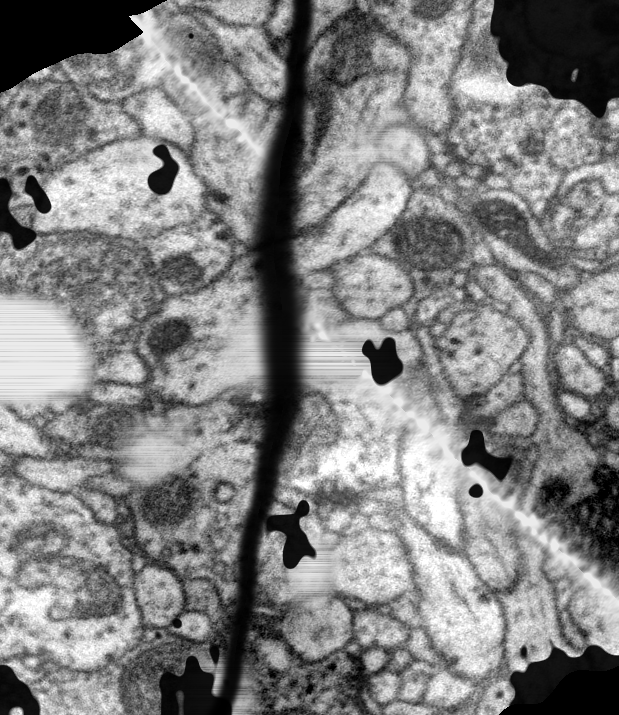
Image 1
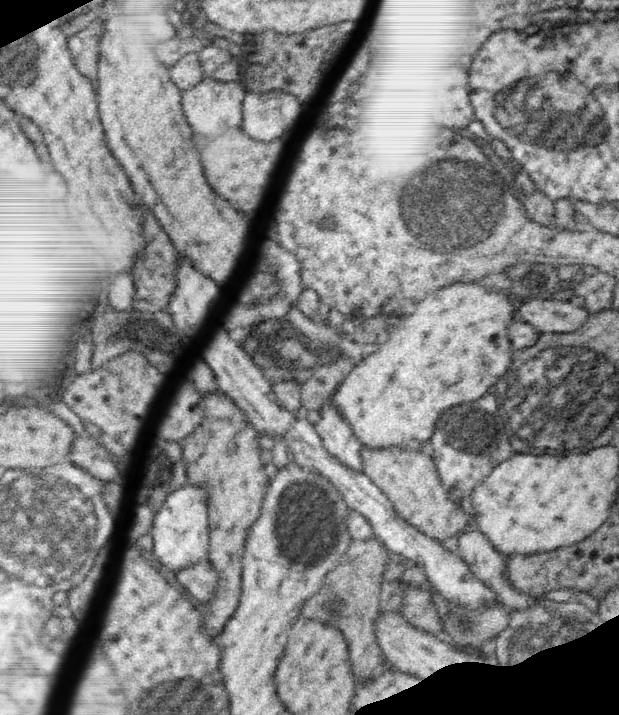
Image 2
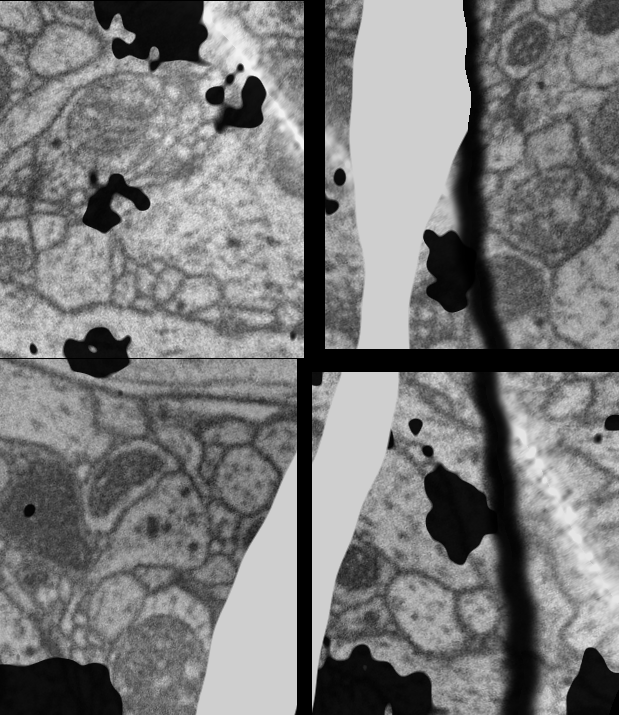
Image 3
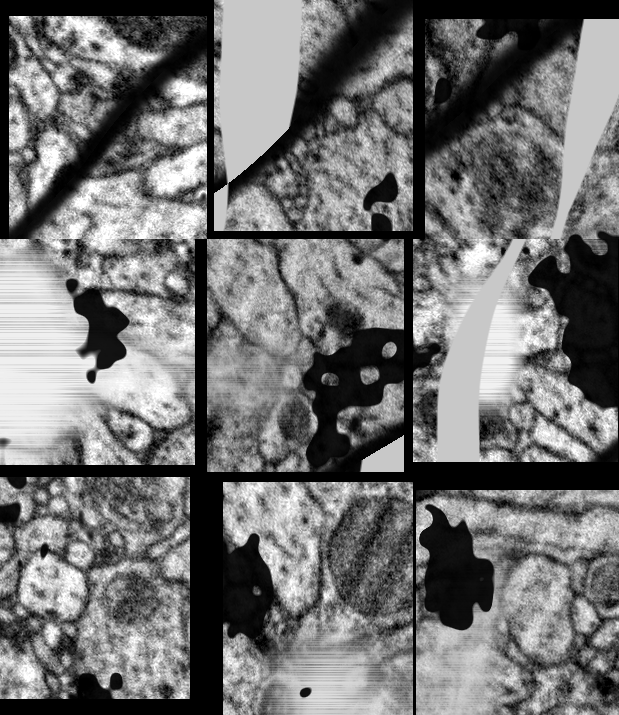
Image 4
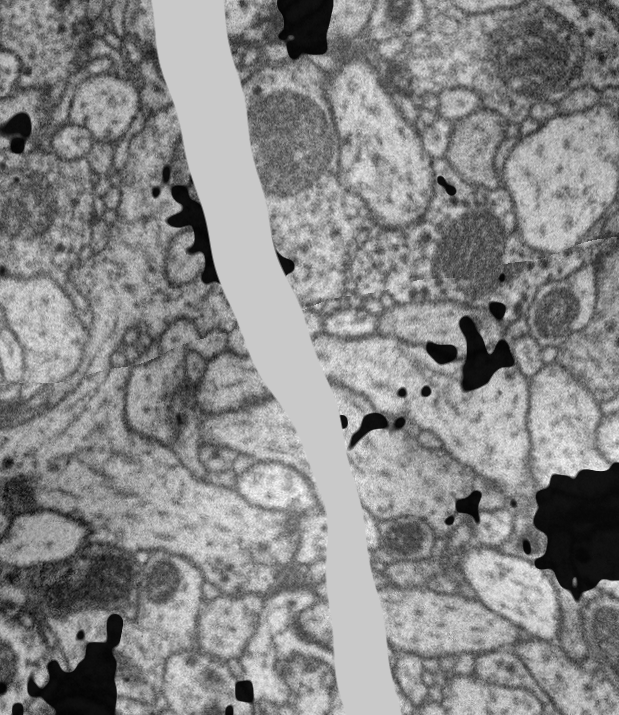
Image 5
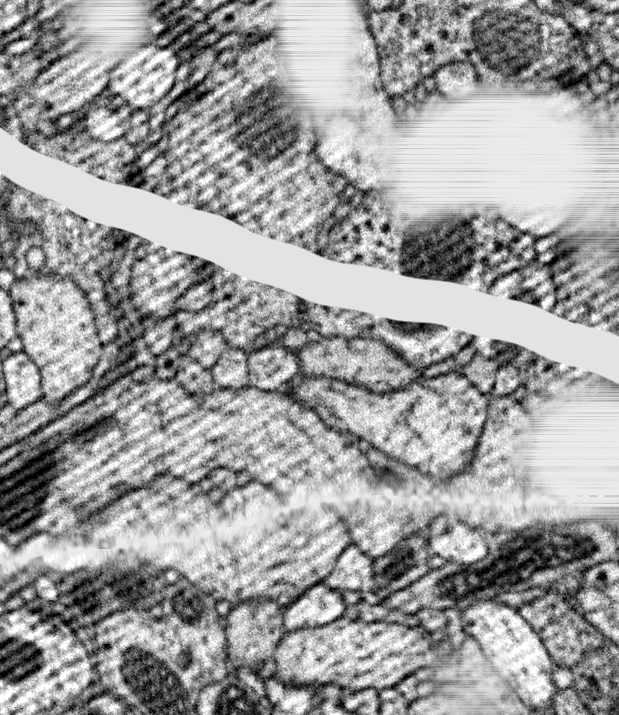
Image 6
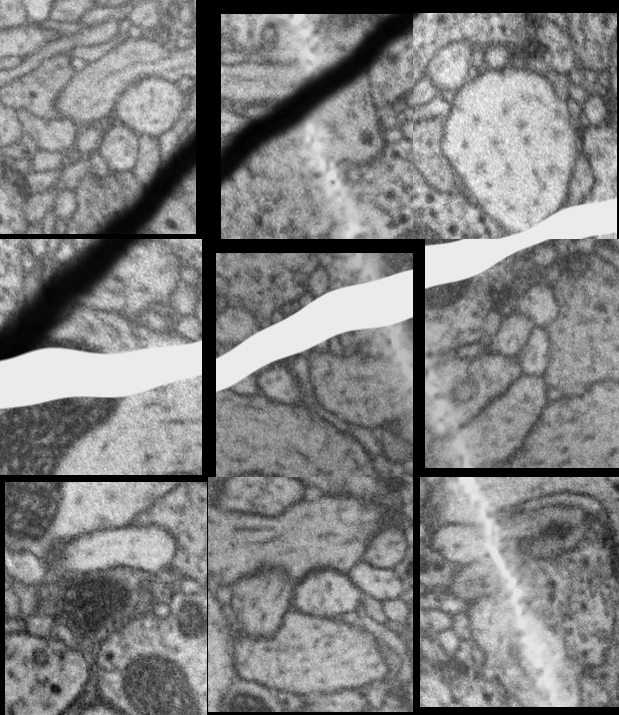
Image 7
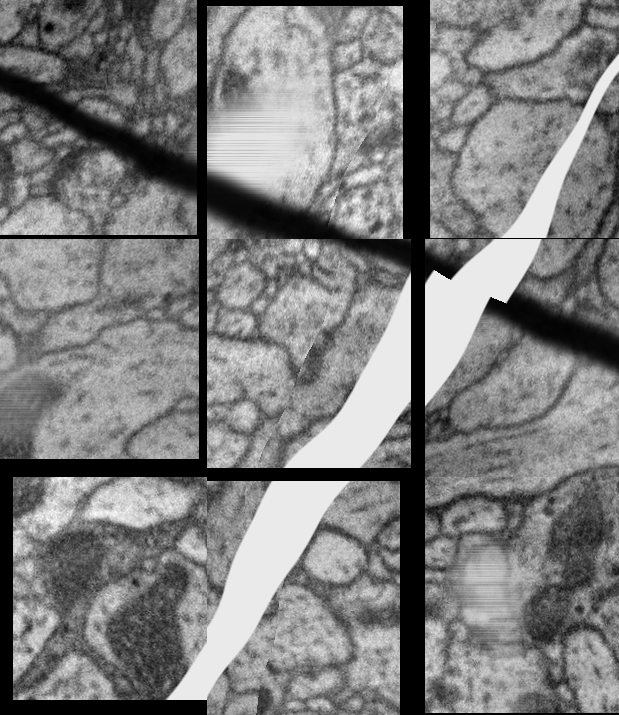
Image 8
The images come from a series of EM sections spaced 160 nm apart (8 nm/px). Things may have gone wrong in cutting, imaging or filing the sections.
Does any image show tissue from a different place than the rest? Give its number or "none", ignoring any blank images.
none

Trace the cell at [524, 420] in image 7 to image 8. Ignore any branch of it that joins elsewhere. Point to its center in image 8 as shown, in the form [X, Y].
[528, 379]

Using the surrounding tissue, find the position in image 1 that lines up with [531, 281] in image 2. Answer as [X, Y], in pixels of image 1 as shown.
[104, 417]

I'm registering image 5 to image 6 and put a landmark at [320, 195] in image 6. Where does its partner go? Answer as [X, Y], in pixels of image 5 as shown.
[346, 211]

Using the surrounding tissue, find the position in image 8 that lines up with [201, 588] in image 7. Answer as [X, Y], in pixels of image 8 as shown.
[180, 537]

